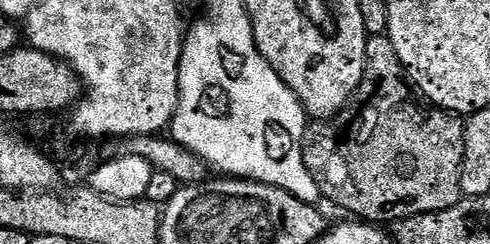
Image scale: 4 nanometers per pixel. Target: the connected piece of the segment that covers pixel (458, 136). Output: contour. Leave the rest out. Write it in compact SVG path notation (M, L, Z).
M388 34L369 35L365 76L349 104L333 118L312 125L303 143L305 171L331 202L353 214L350 216L374 225L392 225L399 219L451 209L461 202L465 123L458 116L418 98Z

